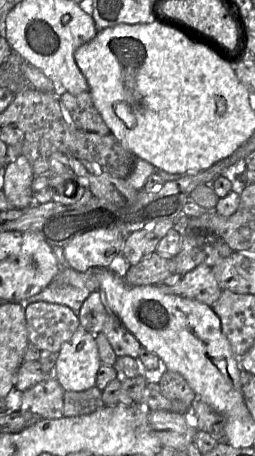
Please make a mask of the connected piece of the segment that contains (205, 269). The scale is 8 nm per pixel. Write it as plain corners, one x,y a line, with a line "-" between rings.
201,264
182,276
183,296
208,306
218,300
222,289
211,267

